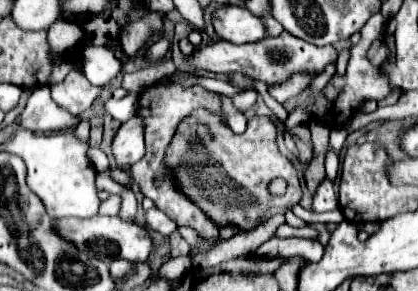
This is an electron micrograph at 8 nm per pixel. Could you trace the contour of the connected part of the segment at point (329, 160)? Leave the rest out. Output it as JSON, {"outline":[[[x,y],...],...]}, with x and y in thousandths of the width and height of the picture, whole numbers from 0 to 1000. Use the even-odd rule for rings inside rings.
{"outline":[[[782,505],[782,540],[778,540],[778,581],[782,581],[782,608],[787,615],[801,615],[806,608],[806,574],[811,574],[811,540],[806,526]]]}

